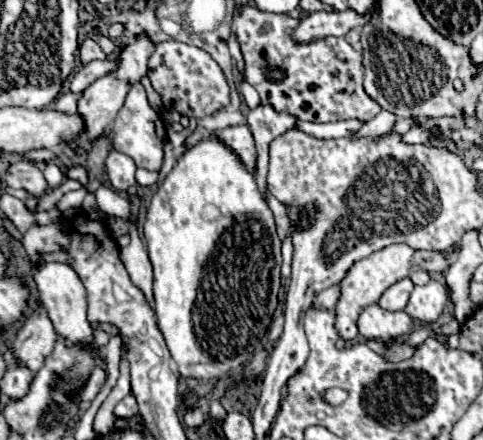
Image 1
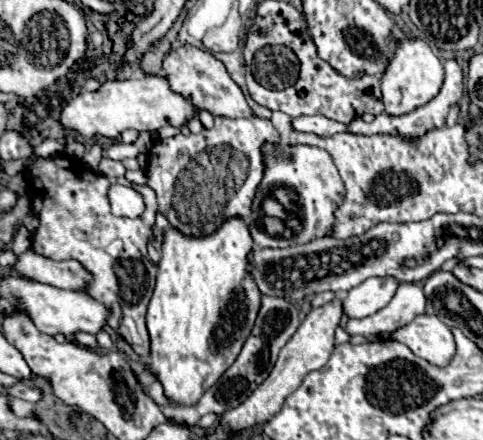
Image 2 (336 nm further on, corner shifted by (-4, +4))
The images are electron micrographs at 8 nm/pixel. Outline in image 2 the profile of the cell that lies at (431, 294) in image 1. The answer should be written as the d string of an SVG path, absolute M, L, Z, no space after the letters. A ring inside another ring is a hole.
M402 283L392 301L364 319L350 319L346 331L350 335L378 335L378 333L394 333L398 327L410 323L416 315L426 311L426 297L422 285L418 283Z

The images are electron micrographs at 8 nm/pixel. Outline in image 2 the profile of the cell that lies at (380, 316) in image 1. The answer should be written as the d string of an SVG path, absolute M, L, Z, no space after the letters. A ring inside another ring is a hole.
M420 315L408 325L396 329L392 339L404 343L422 359L428 359L432 365L444 367L454 355L454 337L452 331L432 315Z

